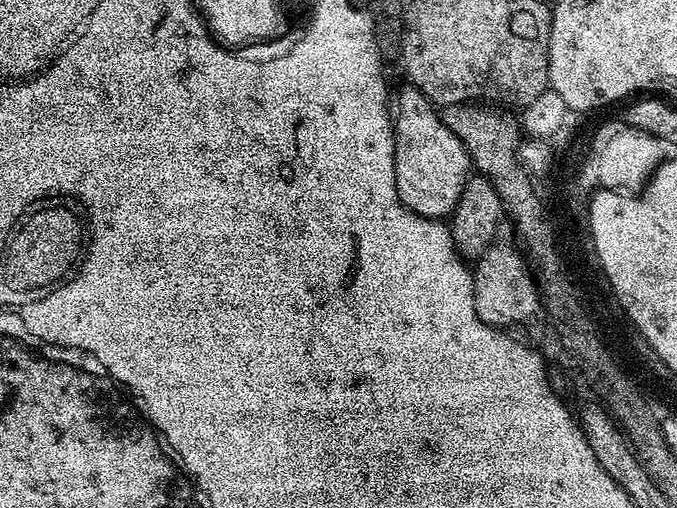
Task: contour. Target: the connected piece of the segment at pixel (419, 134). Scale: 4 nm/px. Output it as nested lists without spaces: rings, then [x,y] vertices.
[[[411,86],[405,88],[400,101],[397,104],[395,101],[394,104],[394,135],[396,138],[394,174],[396,175],[398,198],[401,204],[406,205],[414,214],[431,220],[444,220],[451,217],[458,206],[458,198],[462,198],[464,183],[468,181],[470,175],[470,157],[464,148],[464,143],[444,125],[441,113],[437,111],[432,101],[417,88]]]

